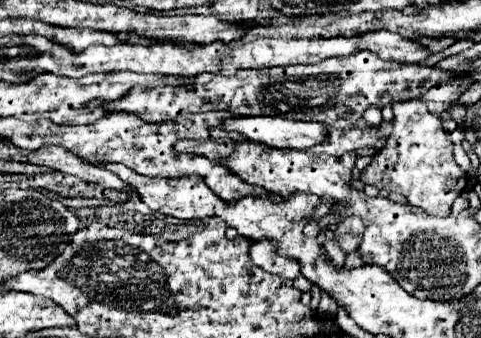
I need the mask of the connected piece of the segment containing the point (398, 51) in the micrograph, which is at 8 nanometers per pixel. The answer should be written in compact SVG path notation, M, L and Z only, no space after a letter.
M372 31L372 33L360 35L358 51L364 51L364 49L372 53L376 51L378 57L400 61L400 63L420 63L430 55L430 51L420 43L408 41L398 33L390 33L390 31Z

